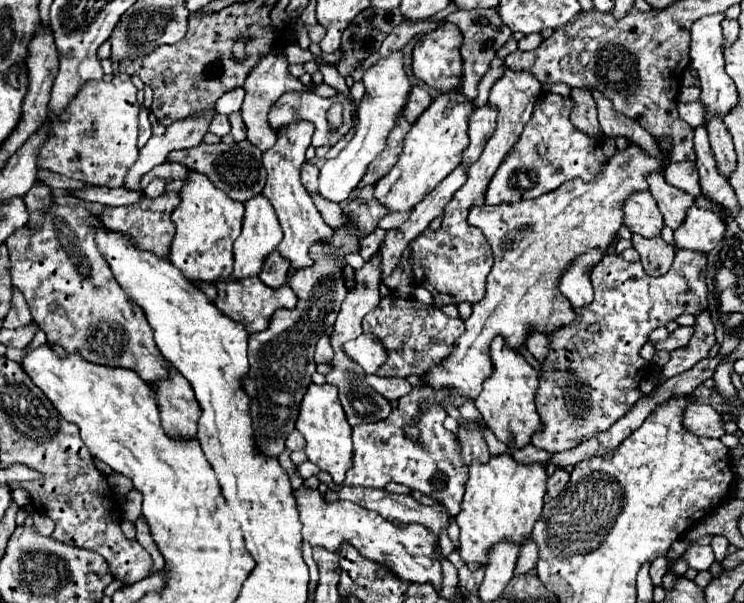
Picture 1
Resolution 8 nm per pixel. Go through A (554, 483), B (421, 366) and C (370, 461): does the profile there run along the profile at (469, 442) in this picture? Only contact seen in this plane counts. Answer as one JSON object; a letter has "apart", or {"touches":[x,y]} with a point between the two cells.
{"A":"apart","B":"apart","C":{"touches":[461,453]}}

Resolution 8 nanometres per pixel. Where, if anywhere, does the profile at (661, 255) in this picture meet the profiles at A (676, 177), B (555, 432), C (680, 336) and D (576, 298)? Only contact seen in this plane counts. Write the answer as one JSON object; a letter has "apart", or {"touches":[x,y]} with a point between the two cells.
{"A":"apart","B":{"touches":[658,275]},"C":"apart","D":"apart"}

